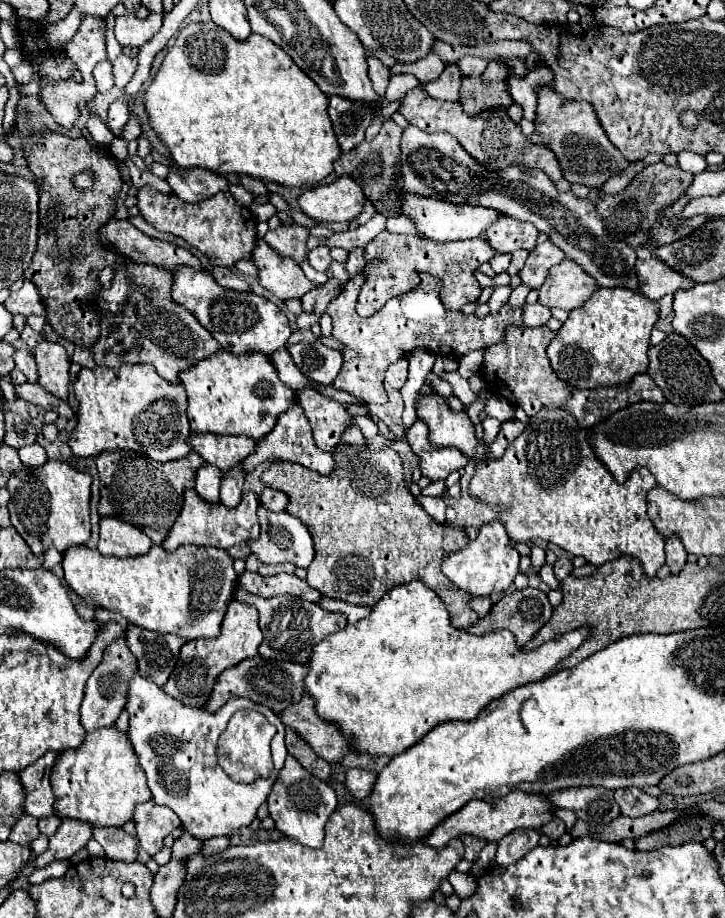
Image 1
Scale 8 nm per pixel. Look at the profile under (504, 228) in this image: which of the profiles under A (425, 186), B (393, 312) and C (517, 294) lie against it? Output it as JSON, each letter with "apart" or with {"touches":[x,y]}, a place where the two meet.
{"A":{"touches":[523,221]},"B":"apart","C":"apart"}

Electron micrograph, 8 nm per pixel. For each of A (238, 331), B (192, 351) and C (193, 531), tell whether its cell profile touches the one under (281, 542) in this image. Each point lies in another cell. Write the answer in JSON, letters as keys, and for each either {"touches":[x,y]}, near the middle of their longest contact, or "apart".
{"A":"apart","B":"apart","C":{"touches":[258,525]}}

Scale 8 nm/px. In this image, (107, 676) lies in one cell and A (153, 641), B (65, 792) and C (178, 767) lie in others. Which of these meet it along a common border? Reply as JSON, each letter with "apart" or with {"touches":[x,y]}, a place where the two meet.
{"A":{"touches":[131,652]},"B":{"touches":[100,727]},"C":{"touches":[128,690]}}

